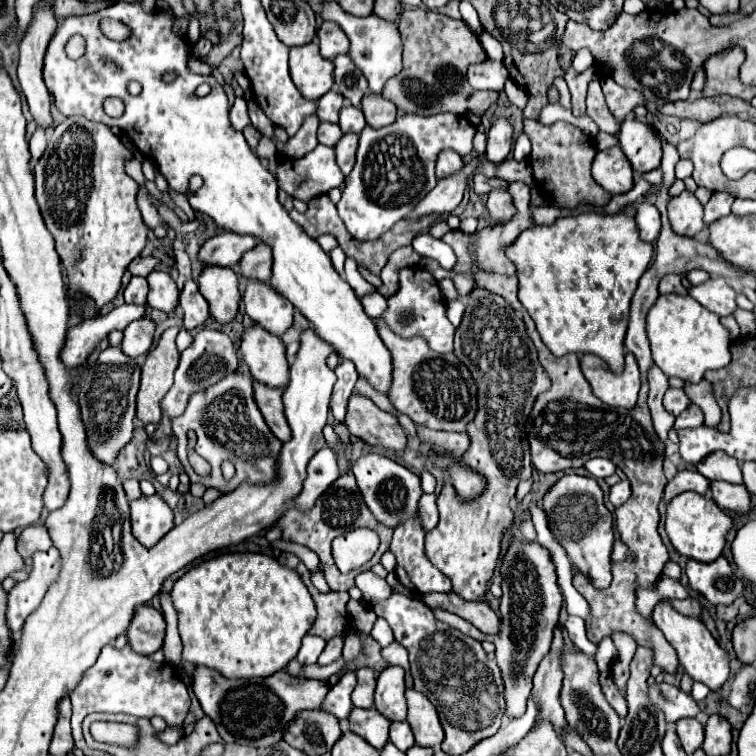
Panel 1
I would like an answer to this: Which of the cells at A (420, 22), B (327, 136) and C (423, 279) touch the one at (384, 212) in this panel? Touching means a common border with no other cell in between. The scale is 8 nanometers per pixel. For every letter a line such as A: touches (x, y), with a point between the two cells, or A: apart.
A: touches (432, 114)
B: apart
C: apart

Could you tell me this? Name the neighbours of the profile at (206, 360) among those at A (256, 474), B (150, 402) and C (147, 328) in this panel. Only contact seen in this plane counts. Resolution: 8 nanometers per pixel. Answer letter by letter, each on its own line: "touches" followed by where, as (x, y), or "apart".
A: touches (203, 390)
B: touches (171, 385)
C: apart

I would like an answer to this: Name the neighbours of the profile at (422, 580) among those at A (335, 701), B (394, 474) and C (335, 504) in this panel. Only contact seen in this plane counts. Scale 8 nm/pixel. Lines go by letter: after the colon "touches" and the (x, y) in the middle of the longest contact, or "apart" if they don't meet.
A: apart
B: touches (405, 522)
C: touches (391, 539)

